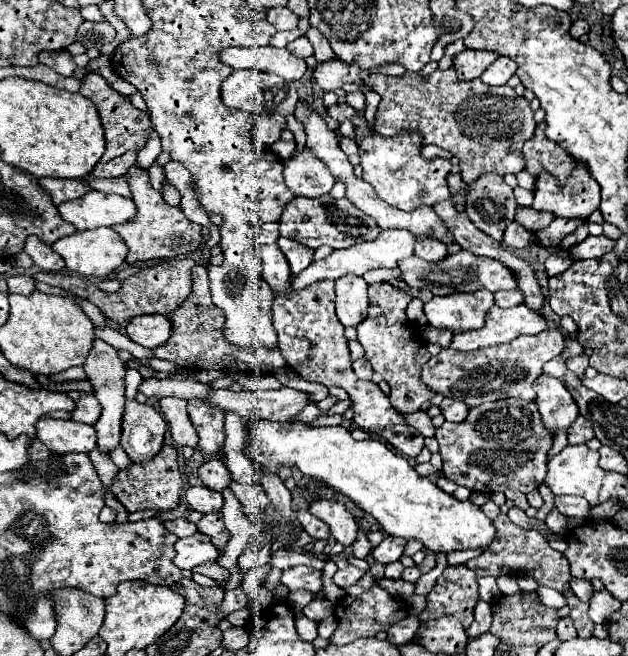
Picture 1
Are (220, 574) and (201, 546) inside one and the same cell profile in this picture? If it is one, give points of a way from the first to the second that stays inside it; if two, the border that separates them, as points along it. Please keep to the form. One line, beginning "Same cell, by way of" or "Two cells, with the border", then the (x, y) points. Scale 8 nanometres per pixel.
Two cells, with the border (192, 570), (194, 569), (194, 567), (197, 567), (198, 565), (205, 563), (206, 561), (211, 561), (219, 558)

